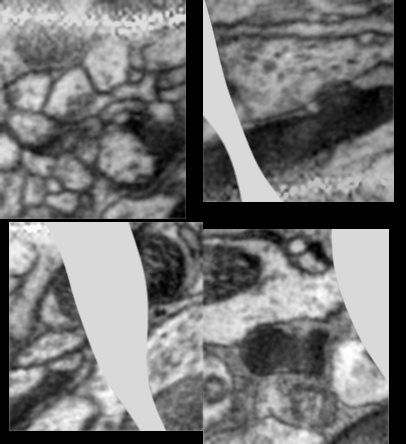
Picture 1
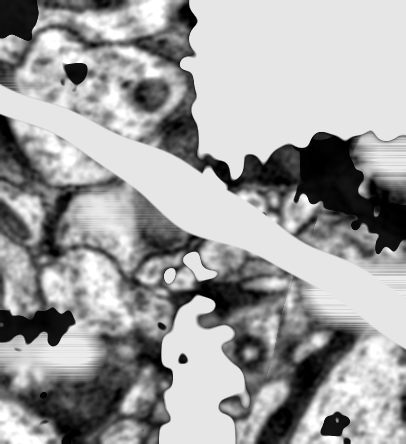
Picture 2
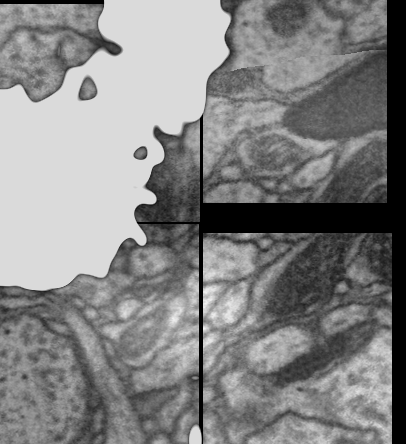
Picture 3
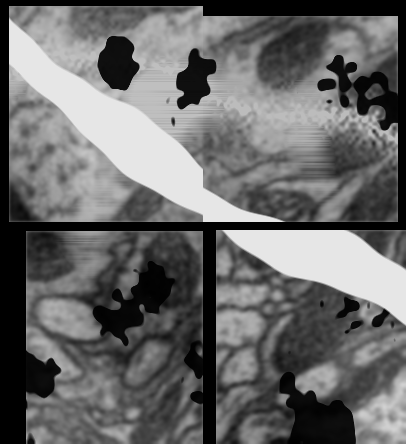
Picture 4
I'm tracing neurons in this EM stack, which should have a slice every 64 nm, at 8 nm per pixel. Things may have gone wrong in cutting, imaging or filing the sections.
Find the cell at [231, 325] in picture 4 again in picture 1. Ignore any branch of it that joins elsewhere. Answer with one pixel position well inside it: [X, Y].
[71, 92]

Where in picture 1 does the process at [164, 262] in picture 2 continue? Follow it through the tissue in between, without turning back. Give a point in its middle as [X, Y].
[32, 90]

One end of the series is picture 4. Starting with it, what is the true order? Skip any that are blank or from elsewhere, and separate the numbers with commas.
4, 3, 1, 2

